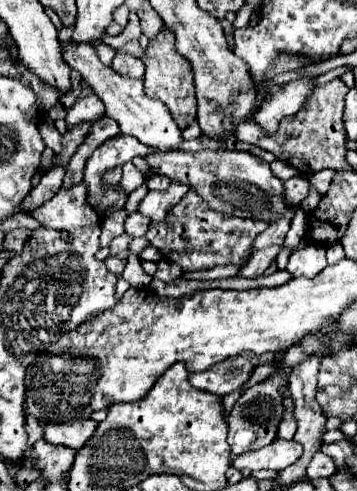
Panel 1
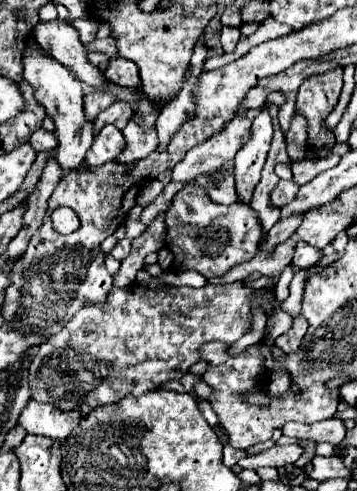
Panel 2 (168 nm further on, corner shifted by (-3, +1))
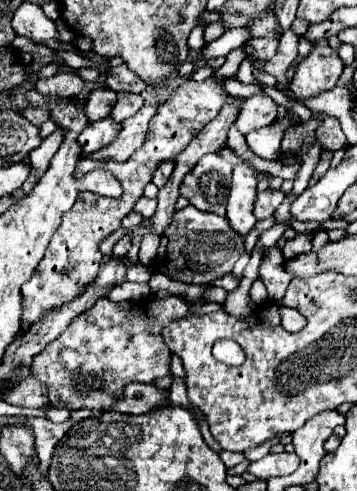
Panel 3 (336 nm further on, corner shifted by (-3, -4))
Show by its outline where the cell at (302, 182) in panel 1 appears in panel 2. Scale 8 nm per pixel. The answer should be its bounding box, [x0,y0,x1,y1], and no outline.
[270,181,300,207]

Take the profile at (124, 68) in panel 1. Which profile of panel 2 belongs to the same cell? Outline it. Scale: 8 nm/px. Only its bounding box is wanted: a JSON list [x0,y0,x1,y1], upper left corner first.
[104,59,140,89]

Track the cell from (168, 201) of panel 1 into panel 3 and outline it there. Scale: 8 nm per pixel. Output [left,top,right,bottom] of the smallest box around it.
[234,94,276,136]

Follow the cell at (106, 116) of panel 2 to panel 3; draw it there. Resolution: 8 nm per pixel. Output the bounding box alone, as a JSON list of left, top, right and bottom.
[110,94,144,122]

